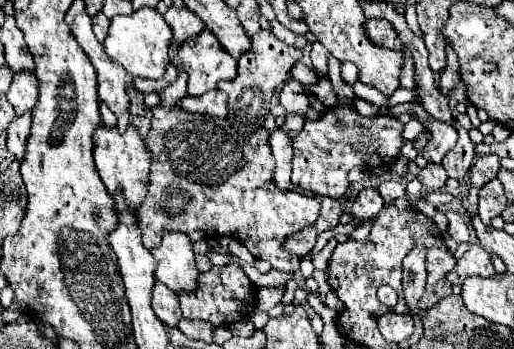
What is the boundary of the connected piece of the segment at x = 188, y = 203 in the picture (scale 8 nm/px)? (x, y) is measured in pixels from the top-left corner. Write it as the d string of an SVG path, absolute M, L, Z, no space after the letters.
M177 64L177 70L179 70L179 78L177 78L171 86L165 86L163 90L159 90L161 104L155 106L155 108L151 108L151 112L153 112L153 118L151 118L151 130L149 130L149 138L147 138L147 142L145 142L145 144L147 144L147 150L153 152L151 174L149 174L149 184L147 184L147 186L149 186L149 192L147 192L143 204L141 204L141 206L137 208L137 212L135 212L135 216L139 218L139 220L137 220L137 222L139 222L139 228L141 228L141 232L143 232L143 244L145 244L145 248L147 248L147 250L157 248L157 246L159 246L159 238L163 238L163 234L167 234L167 232L185 232L193 242L197 242L197 240L205 240L207 236L209 236L209 238L213 238L213 236L215 236L215 238L219 238L219 236L231 236L231 238L239 240L241 244L245 244L247 250L249 250L255 258L259 258L259 260L267 260L275 270L279 270L279 272L287 272L287 274L297 272L297 270L299 270L299 262L301 262L301 258L299 258L297 254L291 254L291 252L283 250L283 242L285 242L287 238L291 238L291 234L303 230L305 226L311 226L311 224L317 220L319 210L321 210L319 200L313 198L313 196L305 196L305 194L297 194L297 192L281 190L281 188L277 188L277 186L273 184L271 174L275 172L275 160L271 158L269 132L267 132L265 126L261 126L259 130L251 130L251 132L247 132L247 134L239 134L239 132L235 132L235 130L229 128L227 118L221 120L221 118L207 118L207 116L205 116L203 120L199 120L199 116L195 116L195 114L187 114L185 110L181 110L181 108L177 106L177 102L179 102L181 98L187 96L187 74L185 74L185 70L183 70L179 64Z

